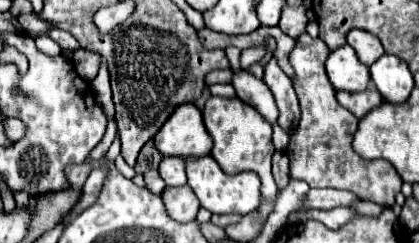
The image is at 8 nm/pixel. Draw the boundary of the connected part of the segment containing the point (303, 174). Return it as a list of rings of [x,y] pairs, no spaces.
[[[306,32],[296,38],[296,46],[290,52],[290,62],[294,66],[294,90],[302,110],[298,132],[292,136],[286,150],[290,158],[290,176],[308,182],[310,188],[350,188],[356,196],[360,196],[360,200],[394,206],[394,196],[400,192],[402,178],[390,162],[366,162],[352,150],[350,142],[358,128],[358,118],[336,100],[336,90],[324,72],[328,54],[328,46],[318,38],[310,38]]]

